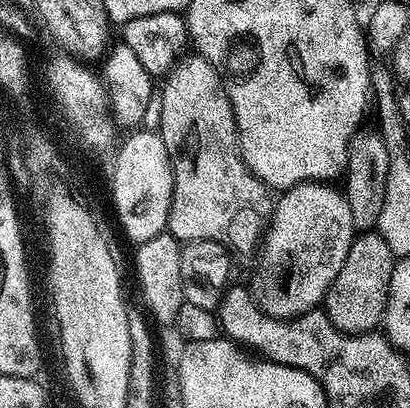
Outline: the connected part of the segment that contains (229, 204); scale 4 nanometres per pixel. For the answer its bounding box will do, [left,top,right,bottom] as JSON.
[156,52,272,255]

